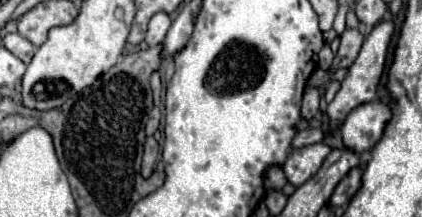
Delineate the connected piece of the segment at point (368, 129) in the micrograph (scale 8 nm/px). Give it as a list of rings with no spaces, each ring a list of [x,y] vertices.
[[[383,101],[359,105],[343,121],[343,145],[353,153],[371,151],[383,135],[383,125],[387,125],[387,117],[391,117],[391,113],[387,113],[387,103]]]

